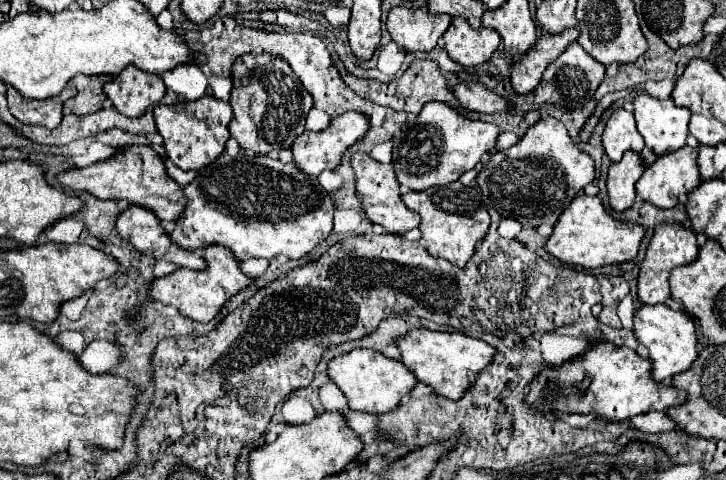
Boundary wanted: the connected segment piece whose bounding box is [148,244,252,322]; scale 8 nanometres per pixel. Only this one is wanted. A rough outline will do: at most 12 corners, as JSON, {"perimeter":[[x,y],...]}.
{"perimeter":[[204,248],[204,270],[154,278],[152,300],[210,322],[252,280],[234,254]]}

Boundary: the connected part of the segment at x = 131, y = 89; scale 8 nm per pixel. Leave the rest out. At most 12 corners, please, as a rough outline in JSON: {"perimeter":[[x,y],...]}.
{"perimeter":[[126,66],[104,92],[124,116],[164,98],[158,74]]}

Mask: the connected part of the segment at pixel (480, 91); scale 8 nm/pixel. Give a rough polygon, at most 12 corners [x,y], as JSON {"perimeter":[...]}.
{"perimeter":[[462,82],[456,100],[472,112],[496,114],[506,100],[480,82]]}

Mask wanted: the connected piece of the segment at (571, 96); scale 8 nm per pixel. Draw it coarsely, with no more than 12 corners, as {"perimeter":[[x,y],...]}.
{"perimeter":[[578,42],[546,68],[536,104],[582,108],[606,66]]}

